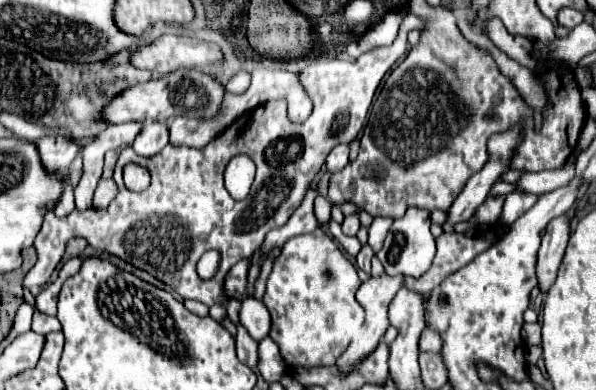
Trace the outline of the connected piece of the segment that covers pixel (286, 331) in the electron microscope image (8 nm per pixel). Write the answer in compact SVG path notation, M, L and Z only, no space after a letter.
M320 227L286 241L268 277L264 305L272 315L270 337L278 343L288 367L334 365L364 323L364 309L356 301L360 277L354 265Z

